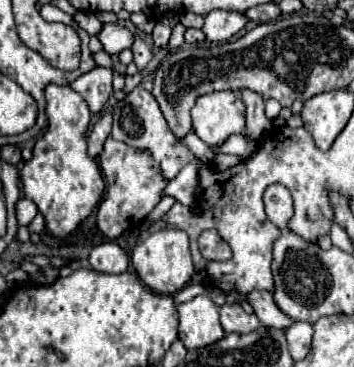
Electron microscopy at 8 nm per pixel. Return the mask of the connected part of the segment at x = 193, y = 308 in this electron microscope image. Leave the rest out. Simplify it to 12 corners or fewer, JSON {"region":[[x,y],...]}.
{"region":[[209,295],[177,305],[185,349],[219,341],[219,307]]}

